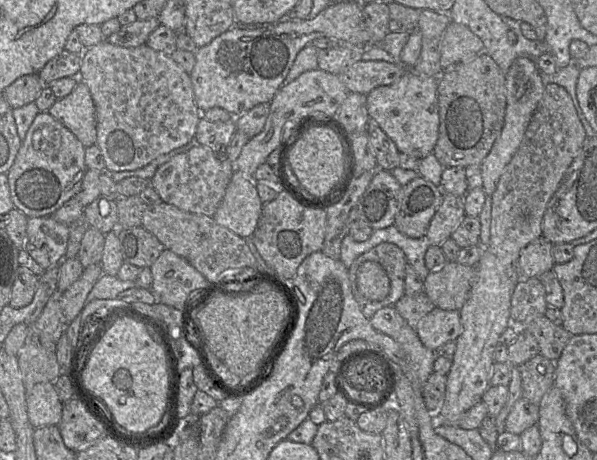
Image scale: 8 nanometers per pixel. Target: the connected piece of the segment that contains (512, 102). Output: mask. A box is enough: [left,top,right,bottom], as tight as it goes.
[481,57,545,195]

